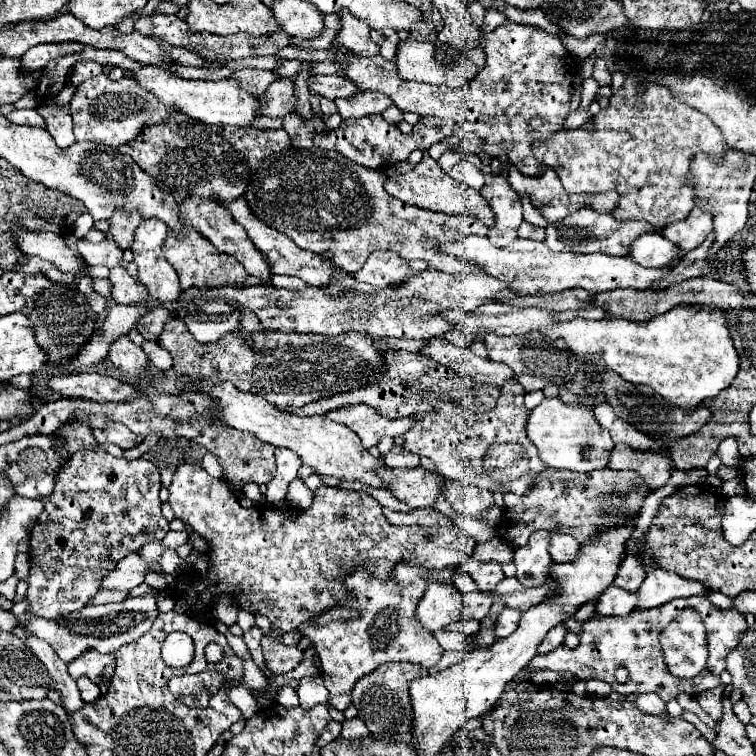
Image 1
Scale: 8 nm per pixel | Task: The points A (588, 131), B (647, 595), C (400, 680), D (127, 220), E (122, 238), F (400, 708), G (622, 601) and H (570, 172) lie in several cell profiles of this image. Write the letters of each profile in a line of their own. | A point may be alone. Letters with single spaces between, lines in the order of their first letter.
A H
B
C F
D E
G

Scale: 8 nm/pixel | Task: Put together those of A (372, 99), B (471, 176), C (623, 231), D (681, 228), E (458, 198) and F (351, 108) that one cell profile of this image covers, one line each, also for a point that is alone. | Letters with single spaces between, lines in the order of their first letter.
A F
B
C
D
E

